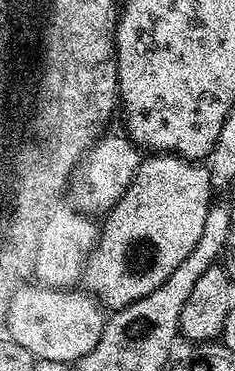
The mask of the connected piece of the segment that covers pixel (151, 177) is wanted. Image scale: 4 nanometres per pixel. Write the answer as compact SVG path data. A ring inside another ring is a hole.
M154 153L142 157L137 174L123 196L127 196L129 214L133 214L135 208L135 228L137 222L141 224L141 234L137 234L137 238L145 238L147 254L153 252L157 256L139 256L139 252L125 254L125 250L115 250L111 252L113 256L109 258L109 264L103 260L103 256L101 260L90 257L83 271L83 282L93 289L90 290L92 297L110 311L121 310L147 296L147 292L155 292L155 288L159 288L159 284L163 284L171 272L183 260L187 260L203 233L215 191L208 165L197 160L179 158L175 154Z

